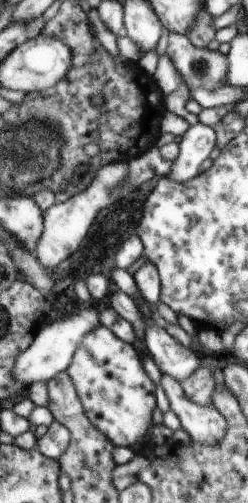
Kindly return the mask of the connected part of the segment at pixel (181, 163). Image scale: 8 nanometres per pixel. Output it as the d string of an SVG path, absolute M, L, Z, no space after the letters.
M201 122L190 126L182 136L178 146L180 154L172 162L167 178L177 183L185 183L196 178L201 172L201 164L210 158L212 150L216 147L216 133L213 127Z

